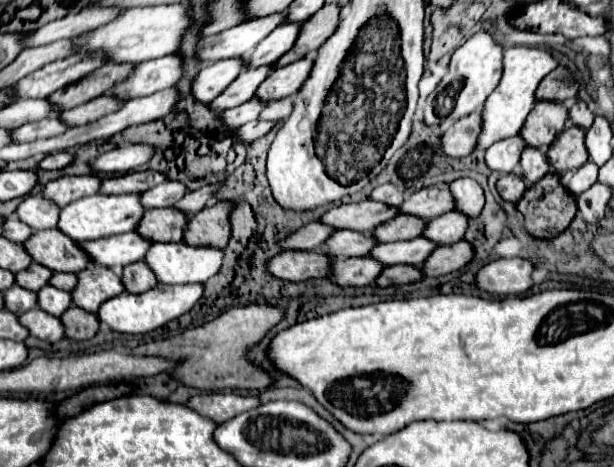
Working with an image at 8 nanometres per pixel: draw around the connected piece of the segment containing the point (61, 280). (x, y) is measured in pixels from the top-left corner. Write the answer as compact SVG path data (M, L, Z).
M53 273L49 283L55 285L57 289L73 291L73 285L77 285L77 275L73 275L73 273Z

